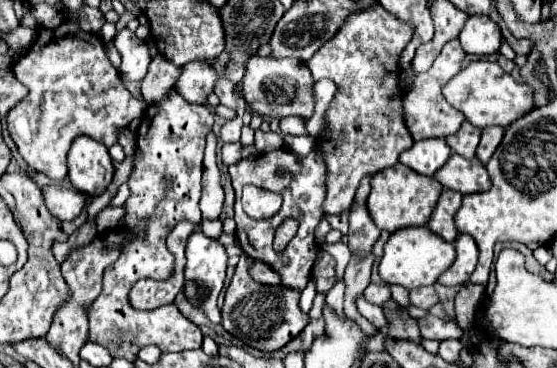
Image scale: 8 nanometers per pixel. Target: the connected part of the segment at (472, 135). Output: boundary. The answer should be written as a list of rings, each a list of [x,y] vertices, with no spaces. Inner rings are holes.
[[[464,121],[464,125],[460,127],[458,133],[454,133],[452,137],[446,137],[446,143],[450,145],[450,149],[462,157],[474,157],[476,147],[480,143],[480,129],[476,129],[474,125],[470,125],[468,121]]]

